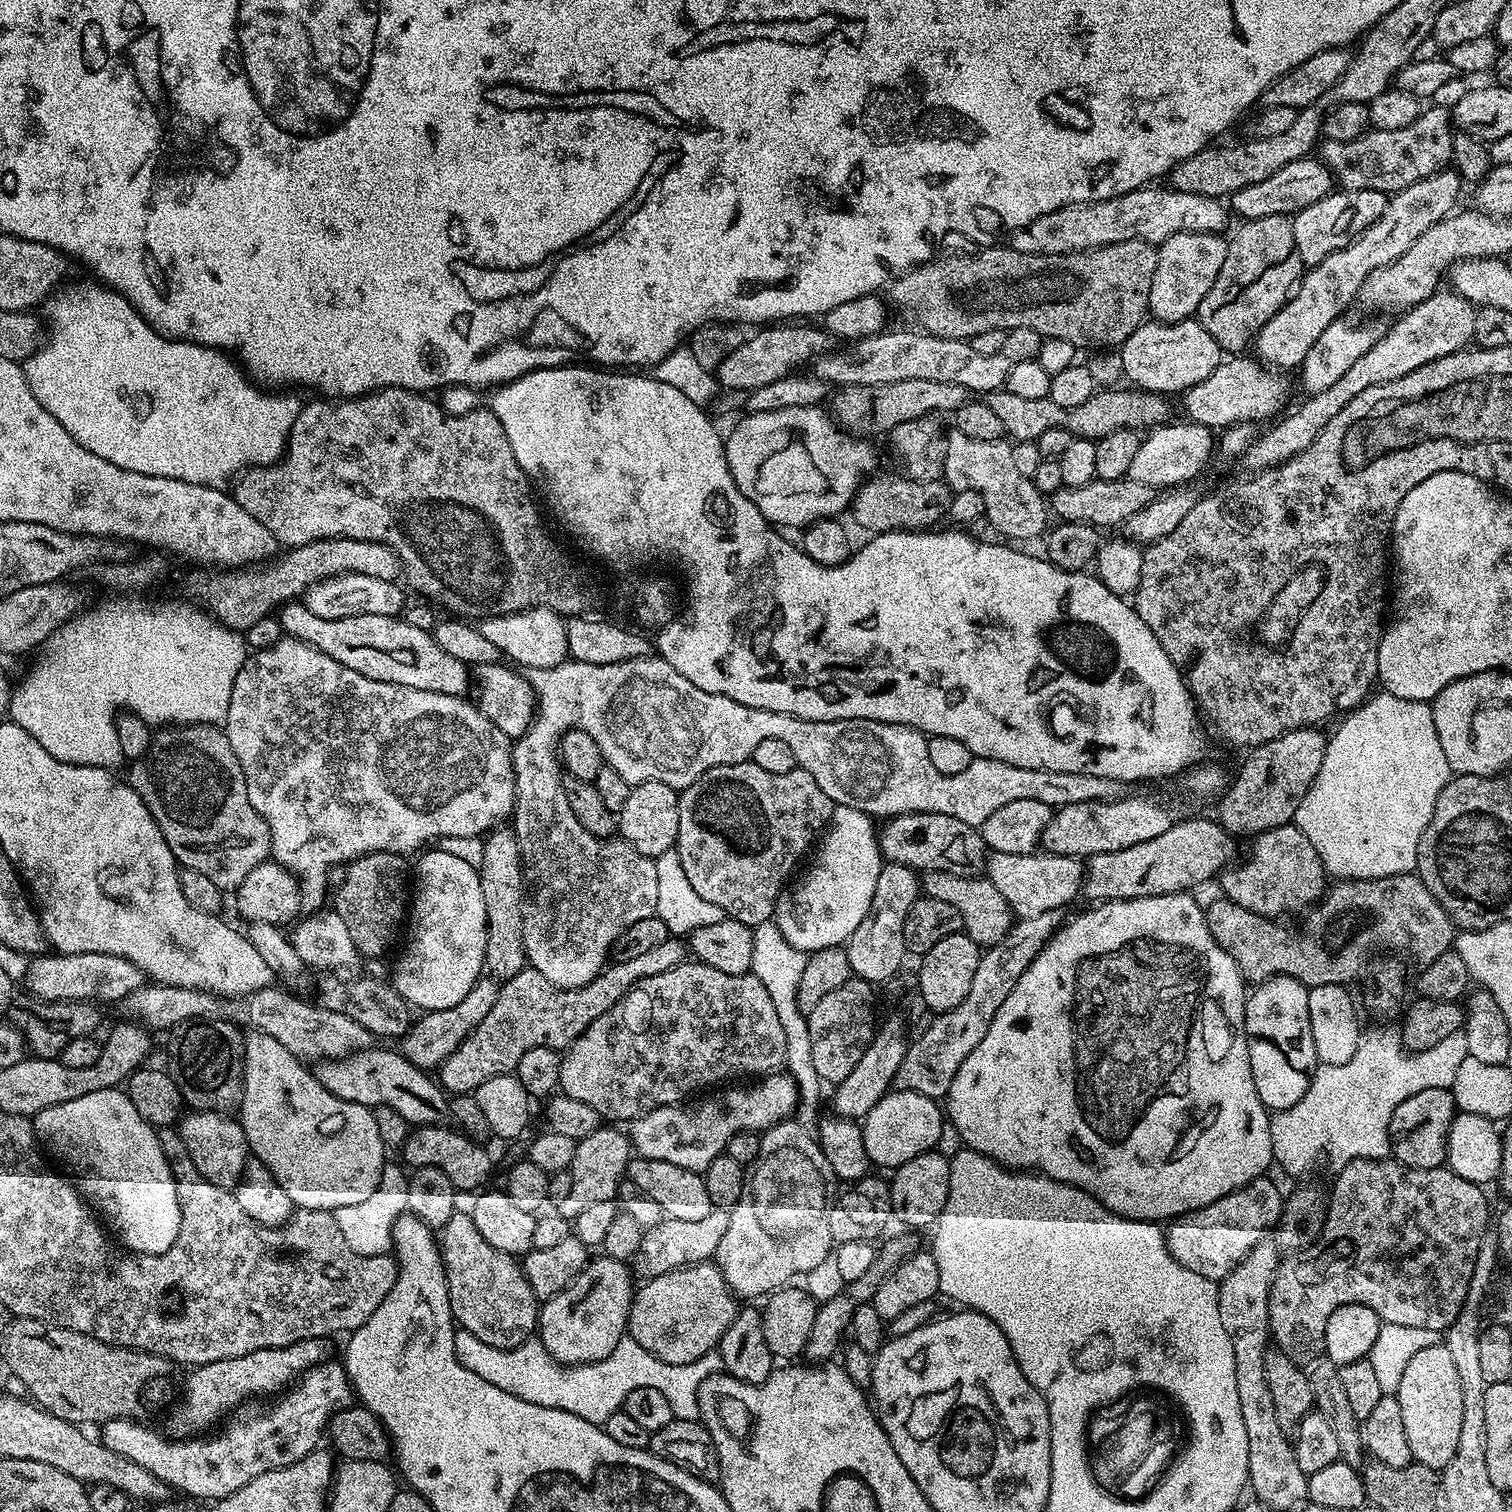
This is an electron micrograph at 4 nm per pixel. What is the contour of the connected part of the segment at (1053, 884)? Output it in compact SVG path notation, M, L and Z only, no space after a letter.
M992 852L986 860L986 879L994 882L1012 907L1013 917L1046 914L1046 910L1063 909L1084 886L1084 864L1075 856L1055 856L1053 852L1039 854L1002 854Z

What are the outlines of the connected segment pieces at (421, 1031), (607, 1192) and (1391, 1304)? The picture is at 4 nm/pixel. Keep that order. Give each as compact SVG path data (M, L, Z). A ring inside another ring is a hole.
M487 974L481 975L480 979L474 982L474 986L470 986L466 998L458 1002L458 1006L450 1006L450 1010L424 1012L421 1020L419 1017L408 1031L399 1037L398 1051L414 1066L425 1070L439 1069L444 1060L476 1029L478 1022L482 1022L482 1018L490 1014L494 1002L498 1002L499 993L500 984Z
M601 1126L595 1128L586 1138L576 1141L570 1169L572 1173L570 1194L566 1194L566 1198L558 1202L560 1215L565 1216L568 1221L571 1222L578 1214L582 1214L582 1209L590 1206L590 1202L617 1199L618 1185L628 1172L628 1159L633 1158L634 1149L629 1143L629 1137L616 1128L619 1127Z
M1395 1158L1351 1160L1350 1163L1339 1169L1337 1176L1340 1177L1337 1178L1332 1192L1330 1188L1328 1217L1324 1220L1324 1229L1321 1230L1318 1241L1319 1247L1324 1247L1324 1253L1320 1256L1320 1264L1288 1264L1288 1262L1284 1262L1277 1268L1276 1276L1272 1279L1272 1289L1268 1299L1270 1306L1268 1326L1275 1347L1293 1358L1301 1358L1300 1356L1312 1358L1323 1353L1326 1322L1330 1322L1330 1314L1334 1314L1334 1310L1338 1310L1338 1306L1346 1306L1347 1304L1370 1306L1370 1310L1374 1310L1374 1314L1378 1314L1380 1321L1386 1324L1418 1326L1422 1330L1434 1330L1438 1334L1443 1333L1458 1318L1463 1303L1466 1301L1467 1287L1470 1286L1471 1272L1474 1270L1479 1242L1486 1225L1489 1223L1488 1200L1484 1197L1485 1189L1479 1184L1460 1177L1448 1166L1422 1170L1421 1168L1411 1168L1405 1164L1399 1164Z

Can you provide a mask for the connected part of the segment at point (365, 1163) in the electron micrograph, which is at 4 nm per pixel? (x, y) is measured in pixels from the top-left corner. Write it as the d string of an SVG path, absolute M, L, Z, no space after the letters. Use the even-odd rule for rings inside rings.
M252 1030L245 1035L244 1095L238 1105L238 1119L248 1139L249 1153L274 1174L278 1186L290 1194L296 1208L335 1213L342 1206L358 1206L358 1202L366 1202L374 1194L384 1179L386 1149L378 1134L375 1111L330 1094L318 1082L315 1071L270 1034Z

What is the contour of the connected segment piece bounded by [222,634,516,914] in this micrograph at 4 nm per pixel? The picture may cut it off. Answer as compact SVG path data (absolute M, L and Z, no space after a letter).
M284 634L284 635L281 635L281 637L280 637L280 639L278 639L278 640L276 640L276 641L275 641L275 642L274 642L274 643L273 643L273 644L271 644L271 645L270 645L270 646L269 646L269 647L268 647L268 648L257 648L257 649L255 649L255 651L253 651L253 652L252 652L252 653L251 653L251 655L249 655L249 657L248 657L248 659L247 659L247 660L245 660L245 662L244 662L244 665L243 665L243 666L242 666L242 670L238 670L238 678L234 678L234 690L233 690L233 691L232 691L232 693L231 693L231 694L230 694L230 710L229 710L229 711L228 711L228 717L226 717L226 718L225 718L225 719L224 719L224 721L223 721L223 722L222 722L222 727L223 727L223 729L224 729L224 731L225 731L225 732L227 732L227 733L228 733L228 741L229 741L229 742L230 742L230 746L231 746L231 748L233 748L233 749L234 749L234 754L235 754L235 755L236 755L236 757L237 757L237 758L238 758L238 762L239 762L239 763L240 763L240 765L241 765L241 766L242 766L242 770L243 770L243 771L244 771L244 777L245 777L245 778L246 778L246 794L247 794L247 795L248 795L248 797L249 797L249 798L250 798L250 806L254 806L254 810L255 810L255 811L256 811L256 812L257 812L257 813L258 813L258 814L262 814L262 815L263 815L263 816L264 816L264 819L265 819L265 820L267 820L267 821L268 821L268 826L269 826L269 830L270 830L270 832L271 832L271 844L272 844L272 851L271 851L271 853L270 853L270 854L271 854L271 857L272 857L272 858L273 858L273 860L275 860L275 862L276 862L276 863L277 863L277 864L281 864L281 865L284 865L284 863L286 863L286 862L288 862L288 865L289 865L289 864L292 864L292 866L296 866L296 868L298 868L298 872L302 872L302 875L301 875L301 876L300 876L300 877L298 877L298 878L297 878L297 879L298 879L298 880L300 880L300 882L301 882L301 883L300 883L300 898L306 898L306 912L307 912L307 913L310 913L310 914L312 914L312 913L315 913L315 912L316 912L316 911L315 911L315 909L314 909L314 904L318 904L318 900L322 900L322 899L321 899L321 898L320 898L320 894L328 894L328 884L327 884L327 882L328 882L328 872L329 872L329 870L330 870L330 868L332 868L332 867L334 867L334 866L336 866L336 865L338 865L338 864L341 864L341 866L342 866L342 865L345 865L345 864L346 864L346 863L349 863L349 862L351 862L351 861L353 861L353 860L354 860L354 859L355 859L355 858L357 858L357 857L359 857L359 856L361 856L361 855L363 855L363 854L366 854L366 853L368 853L368 848L370 848L370 849L372 849L372 851L373 851L373 852L374 852L374 846L378 846L378 851L388 851L388 852L392 852L392 853L396 853L396 854L400 854L400 855L405 855L405 856L408 856L408 855L411 855L411 853L410 853L410 852L412 852L412 851L414 851L414 850L415 850L415 848L420 848L420 847L421 847L421 848L420 848L420 849L423 849L423 848L424 848L424 847L425 847L425 846L428 846L428 845L424 845L424 846L423 846L423 844L428 844L428 843L430 843L430 842L431 842L431 840L432 840L432 843L433 843L433 842L439 842L439 840L441 840L441 839L442 839L442 838L443 838L443 836L457 836L457 837L458 837L458 838L466 838L466 837L467 837L467 836L480 836L480 835L481 835L481 834L487 834L487 833L489 833L489 832L491 832L491 831L492 831L492 829L493 829L493 828L495 828L495 827L497 827L497 826L500 826L500 825L503 825L503 824L504 824L504 823L505 823L505 821L507 821L507 820L508 820L508 819L509 819L509 817L511 817L511 815L512 815L512 807L513 807L513 806L514 806L514 802L515 802L515 801L516 801L516 779L515 779L515 778L514 778L514 774L513 774L513 773L512 773L512 746L513 746L513 741L512 741L512 740L511 740L511 739L510 739L510 738L509 738L509 737L508 737L508 736L507 736L507 735L506 735L506 734L502 734L502 730L498 730L498 726L497 726L497 725L496 725L496 723L494 723L494 721L492 721L492 719L490 719L490 718L489 718L489 717L487 717L487 716L485 716L485 715L484 715L484 713L483 713L483 712L481 712L481 711L480 711L480 709L479 709L479 707L477 707L477 705L476 705L476 704L475 704L475 703L472 703L472 704L467 704L467 702L466 702L466 701L467 701L467 699L465 699L465 697L464 697L464 696L447 696L447 695L446 695L446 694L434 694L434 693L433 693L433 692L431 692L431 691L430 691L430 690L414 690L414 689L413 689L413 688L411 688L411 687L410 687L410 686L398 686L398 685L397 685L397 684L395 684L395 683L394 683L394 682L378 682L378 681L377 681L377 680L375 680L375 679L374 679L374 678L366 678L366 677L365 677L365 676L363 676L363 675L362 675L362 674L358 674L358 670L350 670L350 666L342 666L342 662L334 662L334 658L330 658L330 657L329 657L329 656L327 656L327 655L326 655L326 654L322 654L322 650L318 650L318 649L317 649L317 648L315 648L315 647L314 647L314 646L310 646L310 645L309 645L309 644L307 644L307 643L306 643L306 642L302 642L302 641L301 641L301 640L295 640L295 639L294 639L294 638L293 638L293 637L292 637L292 636L289 636L289 635L287 635L287 634Z

